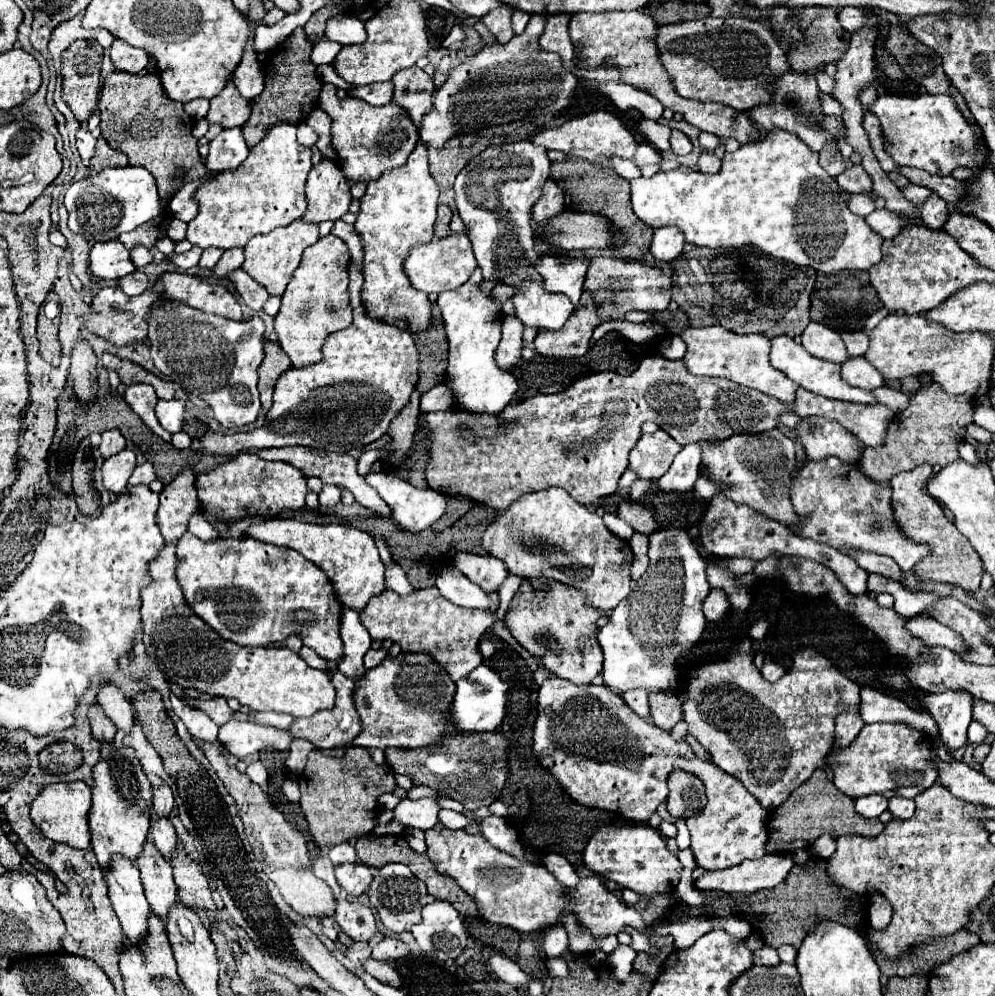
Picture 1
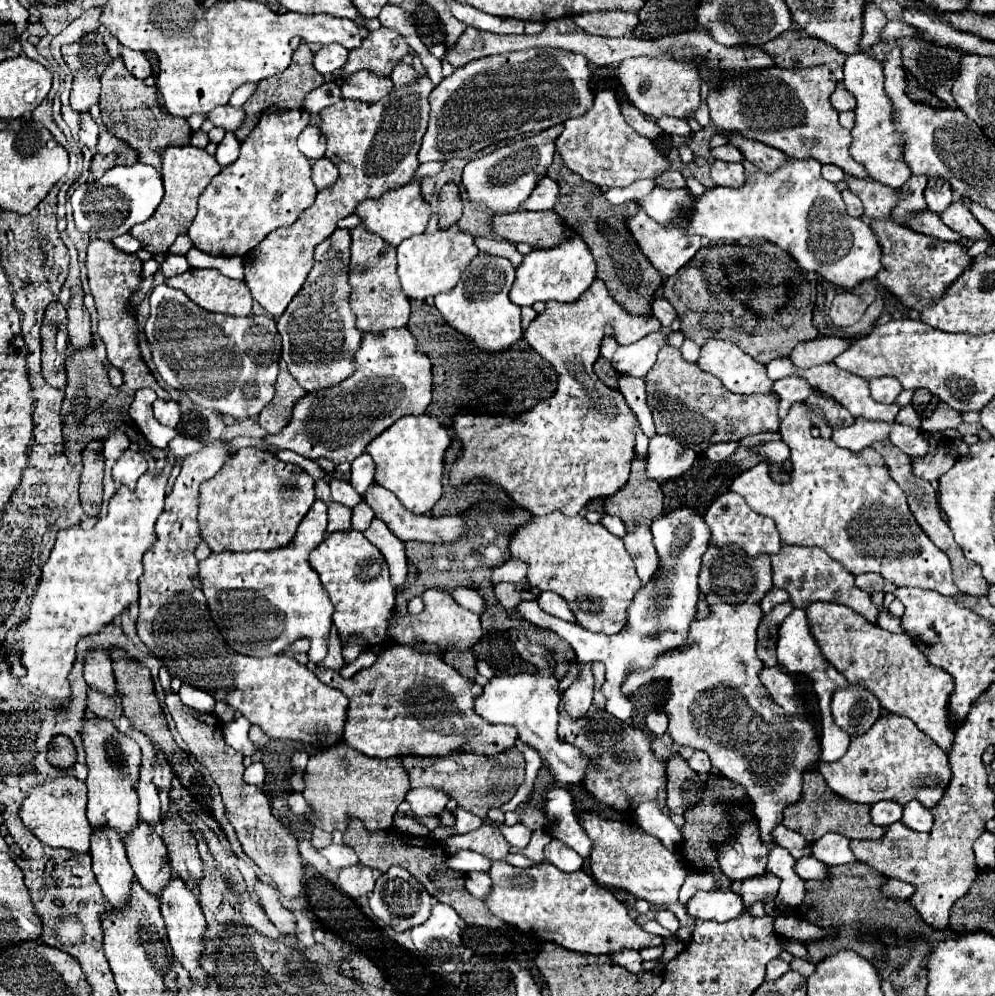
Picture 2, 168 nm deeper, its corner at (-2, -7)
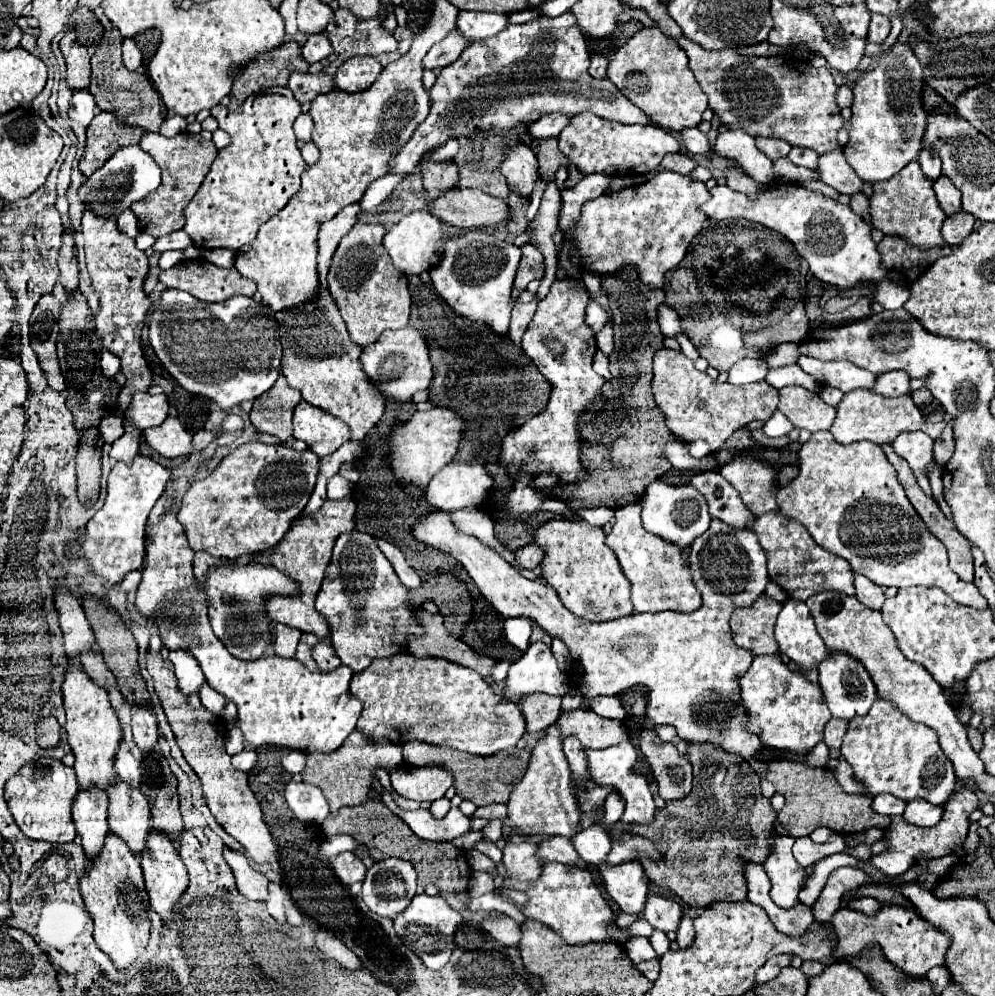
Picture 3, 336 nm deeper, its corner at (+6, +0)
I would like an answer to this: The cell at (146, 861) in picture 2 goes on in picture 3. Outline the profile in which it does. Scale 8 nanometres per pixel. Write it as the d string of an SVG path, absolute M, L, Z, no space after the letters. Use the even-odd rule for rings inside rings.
M119 777L107 789L109 793L109 809L107 821L109 829L123 837L133 853L143 849L143 841L149 833L149 801L139 791L139 787L131 787Z

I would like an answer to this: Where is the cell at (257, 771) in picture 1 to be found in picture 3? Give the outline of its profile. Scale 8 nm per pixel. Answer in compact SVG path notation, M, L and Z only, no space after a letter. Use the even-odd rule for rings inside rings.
M243 749L241 753L233 755L233 757L231 757L231 761L233 761L233 767L235 767L235 769L249 773L249 771L255 767L257 753L255 753L255 751L247 751L247 749Z

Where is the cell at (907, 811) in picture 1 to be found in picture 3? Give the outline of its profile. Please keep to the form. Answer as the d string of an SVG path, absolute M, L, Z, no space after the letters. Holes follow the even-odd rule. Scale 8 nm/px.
M911 801L903 813L903 819L917 827L933 827L941 821L943 807L931 805L929 801Z

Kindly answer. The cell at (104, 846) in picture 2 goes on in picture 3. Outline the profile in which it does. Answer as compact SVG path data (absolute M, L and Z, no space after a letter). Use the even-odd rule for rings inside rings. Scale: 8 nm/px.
M91 785L89 789L79 789L73 799L73 821L77 833L83 839L81 845L87 859L95 857L109 833L105 789L99 789L97 785Z

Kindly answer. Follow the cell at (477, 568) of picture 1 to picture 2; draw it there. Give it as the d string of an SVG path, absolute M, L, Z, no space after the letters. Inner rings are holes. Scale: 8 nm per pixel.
M507 560L505 564L493 568L491 584L521 582L521 580L525 580L525 574L527 574L527 564L523 564L521 560Z

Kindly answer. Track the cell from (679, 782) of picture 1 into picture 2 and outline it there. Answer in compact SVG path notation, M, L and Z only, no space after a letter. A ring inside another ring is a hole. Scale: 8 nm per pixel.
M673 754L667 762L667 808L673 814L683 816L697 806L703 798L703 790L703 778L691 770L679 754Z

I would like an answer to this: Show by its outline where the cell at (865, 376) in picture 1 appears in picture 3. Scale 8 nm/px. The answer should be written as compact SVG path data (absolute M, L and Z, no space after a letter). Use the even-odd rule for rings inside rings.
M889 371L879 375L873 391L883 395L883 397L901 397L901 395L909 395L909 381L911 377L903 371Z

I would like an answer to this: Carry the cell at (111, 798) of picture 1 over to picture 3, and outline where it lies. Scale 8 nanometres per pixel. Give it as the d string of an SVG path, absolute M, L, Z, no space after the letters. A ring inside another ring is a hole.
M69 663L65 671L65 681L61 685L63 691L63 707L67 713L67 741L69 747L75 755L75 771L77 771L77 781L81 789L87 789L89 785L99 785L107 787L111 785L111 779L115 779L113 771L113 759L121 743L121 725L115 715L115 709L111 707L109 695L103 687L93 683L93 679L85 673L81 665Z

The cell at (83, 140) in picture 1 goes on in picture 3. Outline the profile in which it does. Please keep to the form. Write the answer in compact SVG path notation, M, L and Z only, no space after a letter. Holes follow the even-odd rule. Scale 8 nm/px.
M79 89L79 91L73 91L71 101L73 101L73 105L69 109L69 117L73 121L81 123L83 127L87 127L91 123L91 119L99 113L99 107L93 101L93 95L87 89Z

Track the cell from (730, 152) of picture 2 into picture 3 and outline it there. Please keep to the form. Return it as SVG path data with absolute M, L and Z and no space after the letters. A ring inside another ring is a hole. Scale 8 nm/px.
M727 129L719 133L715 143L715 153L741 163L743 171L759 183L773 181L773 161L757 149L755 137L747 135L745 131Z

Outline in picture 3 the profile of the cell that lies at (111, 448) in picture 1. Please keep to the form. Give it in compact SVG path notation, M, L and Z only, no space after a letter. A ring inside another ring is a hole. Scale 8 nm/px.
M105 415L99 423L101 429L101 437L105 439L105 443L113 443L115 439L119 439L125 429L123 429L123 415Z

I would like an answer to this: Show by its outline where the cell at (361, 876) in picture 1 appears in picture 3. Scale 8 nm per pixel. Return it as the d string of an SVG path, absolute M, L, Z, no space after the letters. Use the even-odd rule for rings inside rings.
M339 853L333 859L333 871L345 885L365 879L365 865L355 853Z

